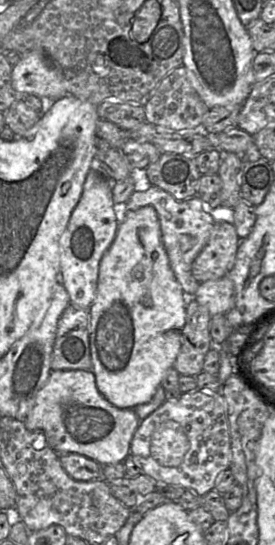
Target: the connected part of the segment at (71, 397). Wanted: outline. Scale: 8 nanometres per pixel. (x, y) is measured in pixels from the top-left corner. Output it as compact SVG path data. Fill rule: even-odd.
M55 370L37 393L23 423L30 431L43 430L58 454L81 454L103 466L124 462L131 454L131 441L140 421L134 409L117 408L102 396L91 370Z

